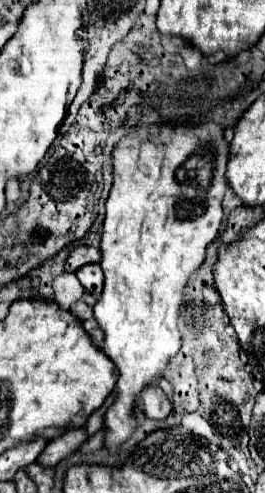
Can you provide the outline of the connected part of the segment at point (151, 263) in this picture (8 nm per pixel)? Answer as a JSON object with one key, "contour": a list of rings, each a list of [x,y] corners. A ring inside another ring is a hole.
{"contour":[[[144,109],[142,123],[134,131],[130,131],[116,145],[112,157],[114,157],[114,185],[112,185],[110,197],[106,201],[106,219],[104,219],[104,227],[102,227],[102,247],[100,247],[102,249],[100,267],[104,271],[104,291],[102,291],[100,299],[98,299],[98,303],[94,305],[94,319],[98,321],[98,327],[104,331],[104,347],[102,347],[102,351],[114,361],[116,367],[120,367],[120,379],[116,383],[116,399],[106,409],[106,413],[104,413],[104,427],[102,427],[102,431],[104,431],[104,449],[110,449],[112,455],[120,455],[122,445],[136,433],[136,427],[138,427],[138,421],[136,421],[136,397],[150,383],[156,383],[162,377],[162,373],[170,365],[170,359],[180,351],[182,335],[178,331],[178,315],[180,315],[180,309],[184,305],[184,289],[190,283],[192,275],[202,265],[204,255],[206,255],[206,247],[218,237],[220,225],[222,225],[222,217],[224,217],[224,213],[222,213],[222,197],[224,197],[224,193],[228,189],[228,185],[226,185],[228,145],[224,143],[224,131],[222,131],[222,127],[216,125],[216,123],[206,123],[206,125],[200,125],[200,127],[194,127],[194,129],[186,129],[186,127],[174,127],[172,129],[172,127],[160,123],[156,111]]]}

